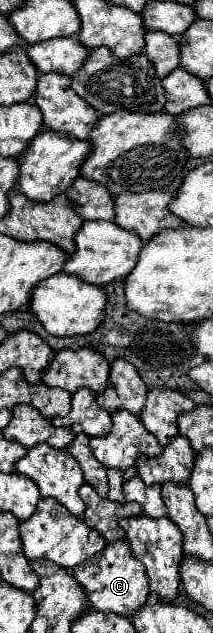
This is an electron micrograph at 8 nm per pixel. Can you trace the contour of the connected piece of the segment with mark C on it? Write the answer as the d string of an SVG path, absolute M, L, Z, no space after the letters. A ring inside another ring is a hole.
M116 540L108 544L100 554L96 554L96 558L90 558L88 562L76 566L74 576L84 588L88 604L94 610L104 610L104 612L108 610L120 616L132 616L148 600L150 590L148 590L148 576L144 564L138 558L134 558L126 540Z

